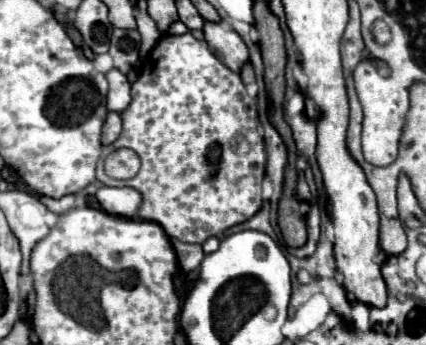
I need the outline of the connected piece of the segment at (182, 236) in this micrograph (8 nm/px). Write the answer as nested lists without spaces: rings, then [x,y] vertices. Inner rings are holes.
[[[191,32],[183,36],[163,34],[157,46],[151,50],[147,64],[139,78],[131,84],[131,104],[121,112],[123,130],[121,136],[103,148],[97,162],[97,180],[105,186],[129,186],[135,188],[143,202],[137,210],[141,220],[151,220],[163,226],[169,238],[181,242],[203,244],[209,236],[223,234],[227,228],[249,220],[261,208],[261,182],[265,178],[265,146],[259,134],[257,104],[247,96],[245,86],[237,72],[229,70],[215,58],[205,40],[195,40]],[[207,146],[221,146],[221,162],[211,164]],[[117,148],[131,148],[141,158],[141,170],[131,180],[113,180],[105,176],[103,160]],[[185,190],[193,190],[201,196],[185,196]]]

